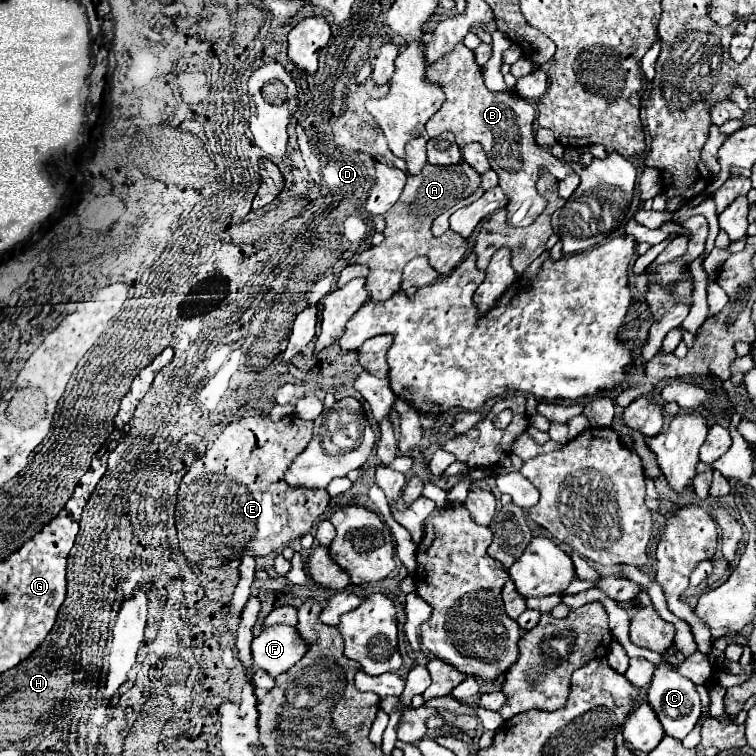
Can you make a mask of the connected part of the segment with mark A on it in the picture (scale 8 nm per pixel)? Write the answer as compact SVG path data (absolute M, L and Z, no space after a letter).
M464 162L448 166L448 168L436 168L432 164L426 164L418 176L408 176L408 182L400 194L400 200L384 214L384 220L386 220L384 240L378 246L364 250L356 258L360 260L360 264L366 264L369 268L366 288L374 302L388 300L400 290L402 268L414 256L426 256L430 266L440 276L446 276L448 272L454 270L454 266L458 266L464 260L470 248L468 242L446 242L444 238L436 238L430 226L436 216L446 212L460 198L470 196L478 186L480 186L480 174L476 174Z

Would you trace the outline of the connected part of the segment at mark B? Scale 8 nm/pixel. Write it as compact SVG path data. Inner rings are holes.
M462 42L456 44L452 52L428 66L426 80L444 86L446 96L440 110L426 124L428 136L436 138L436 134L452 132L460 148L468 142L480 142L490 160L490 168L498 174L498 184L508 198L506 222L514 227L529 226L530 218L534 222L546 207L546 200L536 192L536 180L540 178L542 170L550 168L554 178L564 178L568 172L572 172L568 164L562 164L548 150L534 142L532 124L536 110L532 104L512 92L490 92L484 86L480 66L474 62L474 52L468 50Z

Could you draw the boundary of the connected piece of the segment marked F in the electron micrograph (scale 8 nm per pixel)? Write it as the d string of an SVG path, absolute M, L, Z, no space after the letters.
M266 626L252 640L252 660L258 668L276 678L288 672L308 650L307 644L295 627Z

